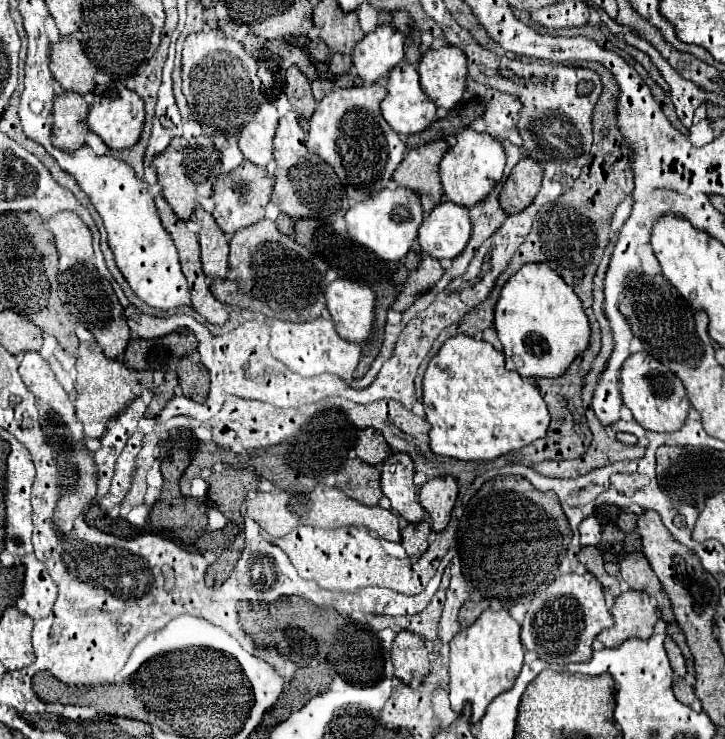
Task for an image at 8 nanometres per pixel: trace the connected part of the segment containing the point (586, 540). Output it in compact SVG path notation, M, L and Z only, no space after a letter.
M594 516L584 518L582 524L578 526L578 530L580 530L580 544L582 546L596 546L600 542L602 526L598 524L598 520Z

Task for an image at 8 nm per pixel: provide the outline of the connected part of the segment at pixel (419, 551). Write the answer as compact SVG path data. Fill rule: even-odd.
M416 522L406 524L402 528L402 546L410 558L420 558L428 548L428 534L430 526L428 522Z

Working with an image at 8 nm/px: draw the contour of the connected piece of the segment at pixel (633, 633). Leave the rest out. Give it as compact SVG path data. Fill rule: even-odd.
M640 590L622 592L614 600L610 612L614 616L614 626L598 634L598 640L608 648L618 646L628 638L650 638L658 620L656 606L650 596Z

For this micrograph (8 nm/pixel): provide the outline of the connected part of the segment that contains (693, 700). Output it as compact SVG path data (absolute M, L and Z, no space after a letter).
M674 680L674 686L672 686L672 688L674 688L674 696L676 696L680 702L684 702L686 706L690 706L690 708L696 710L696 712L702 710L702 704L700 704L700 700L696 698L692 686L688 686L684 680Z

